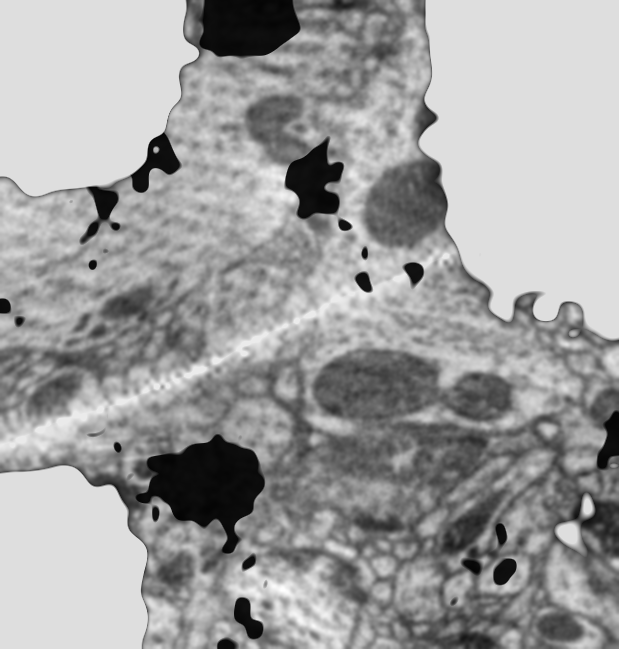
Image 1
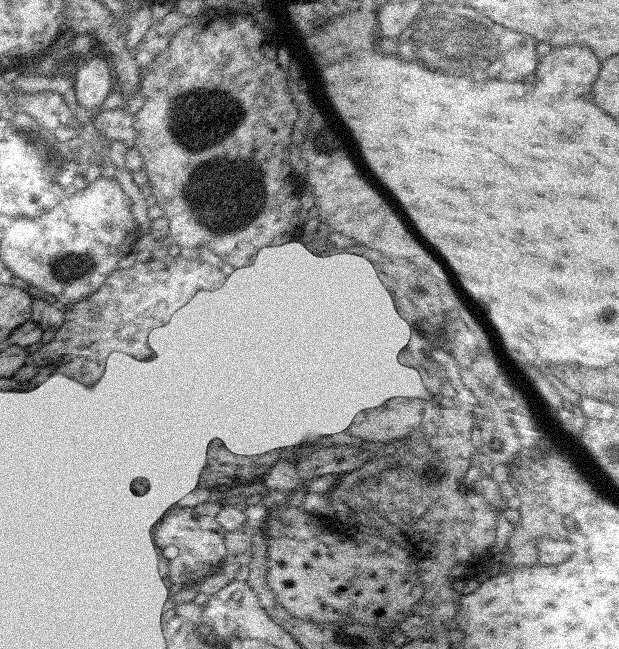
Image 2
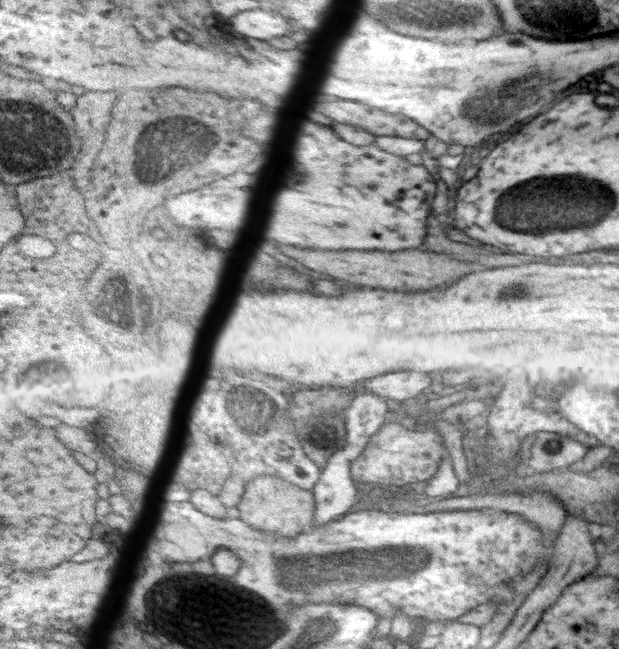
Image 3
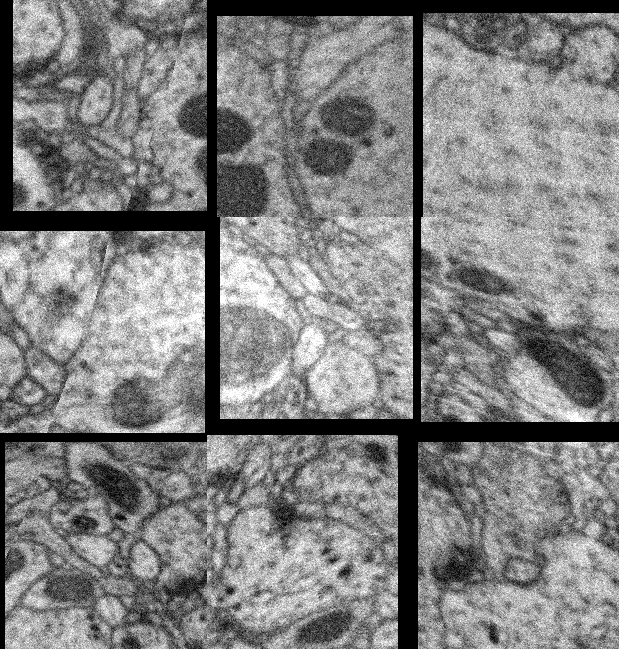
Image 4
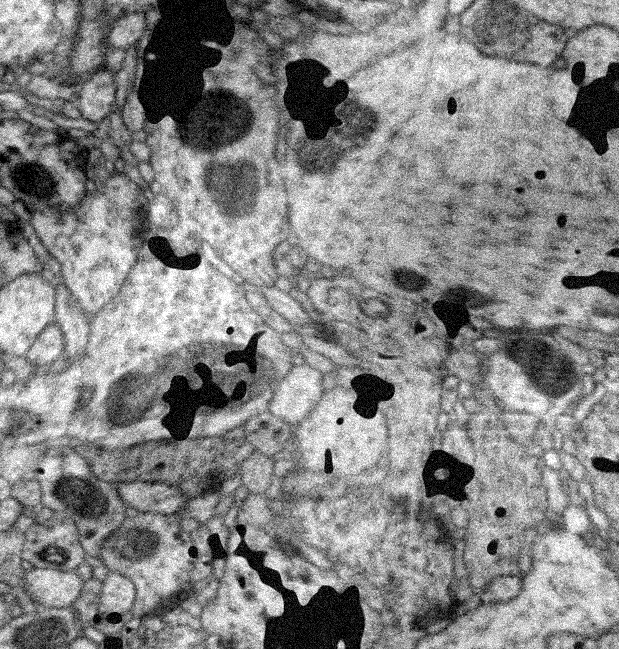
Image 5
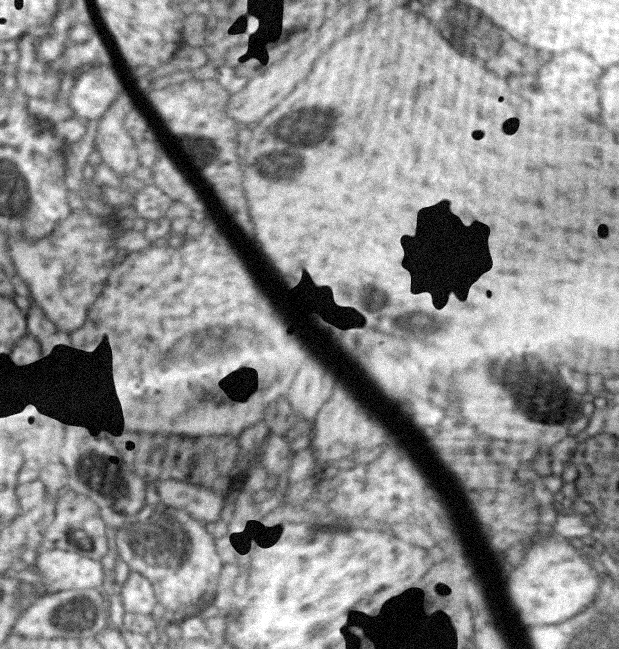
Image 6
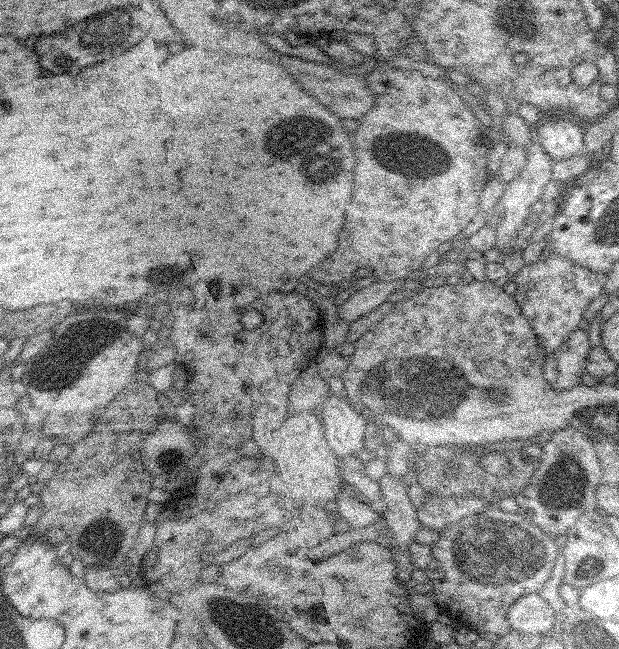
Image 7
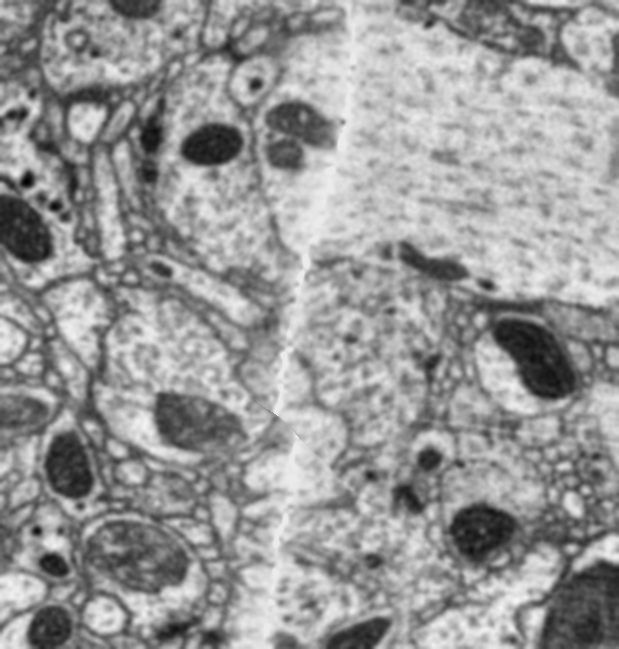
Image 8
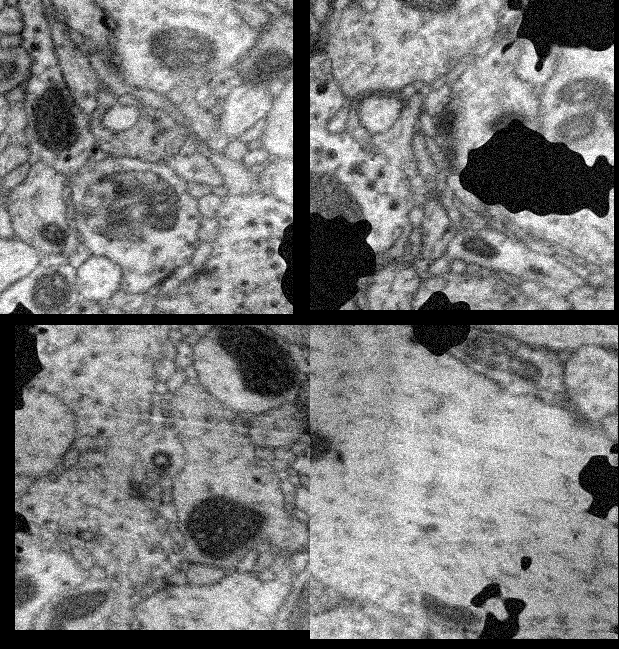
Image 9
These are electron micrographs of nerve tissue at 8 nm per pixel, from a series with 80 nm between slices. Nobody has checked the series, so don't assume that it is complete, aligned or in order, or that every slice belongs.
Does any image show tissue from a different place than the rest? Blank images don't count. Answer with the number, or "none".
3

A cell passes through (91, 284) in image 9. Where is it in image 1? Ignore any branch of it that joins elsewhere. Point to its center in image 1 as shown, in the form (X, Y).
(460, 590)

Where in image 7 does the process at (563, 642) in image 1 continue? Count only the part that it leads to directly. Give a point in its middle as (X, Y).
(600, 642)

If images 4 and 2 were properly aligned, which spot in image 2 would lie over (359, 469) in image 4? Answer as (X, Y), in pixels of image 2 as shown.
(412, 490)

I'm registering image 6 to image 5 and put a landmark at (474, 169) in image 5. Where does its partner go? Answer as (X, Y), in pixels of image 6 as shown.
(450, 173)

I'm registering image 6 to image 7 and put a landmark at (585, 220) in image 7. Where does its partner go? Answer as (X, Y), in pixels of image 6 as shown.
(45, 193)

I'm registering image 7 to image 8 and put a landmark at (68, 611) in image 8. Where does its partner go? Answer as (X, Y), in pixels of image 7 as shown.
(572, 619)

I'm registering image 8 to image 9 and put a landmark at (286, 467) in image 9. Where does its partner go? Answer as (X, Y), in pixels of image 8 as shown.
(555, 468)

